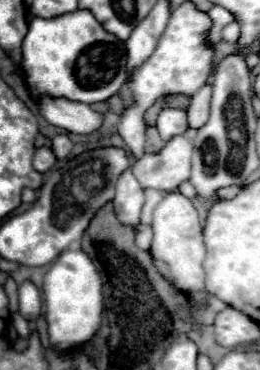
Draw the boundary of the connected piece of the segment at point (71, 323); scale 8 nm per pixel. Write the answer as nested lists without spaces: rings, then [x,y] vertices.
[[[65,249],[43,281],[43,297],[47,305],[49,339],[59,351],[71,351],[75,345],[89,341],[101,323],[103,285],[93,259],[83,249]]]

